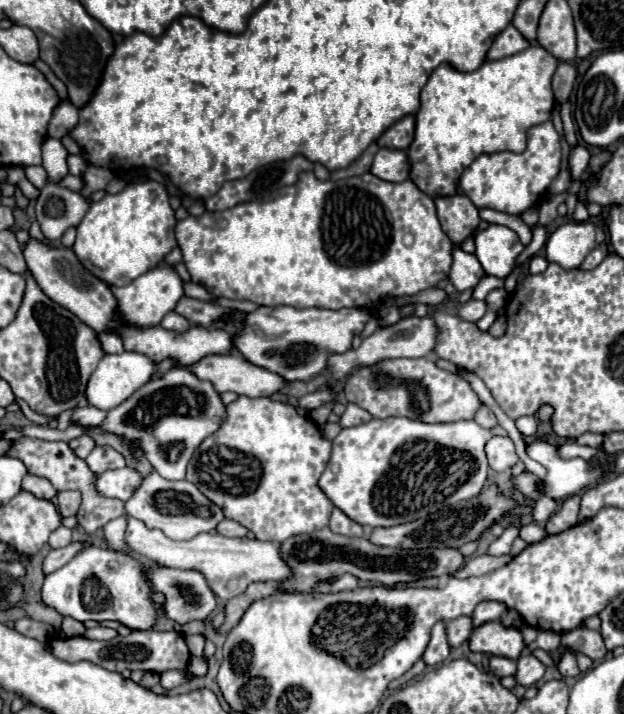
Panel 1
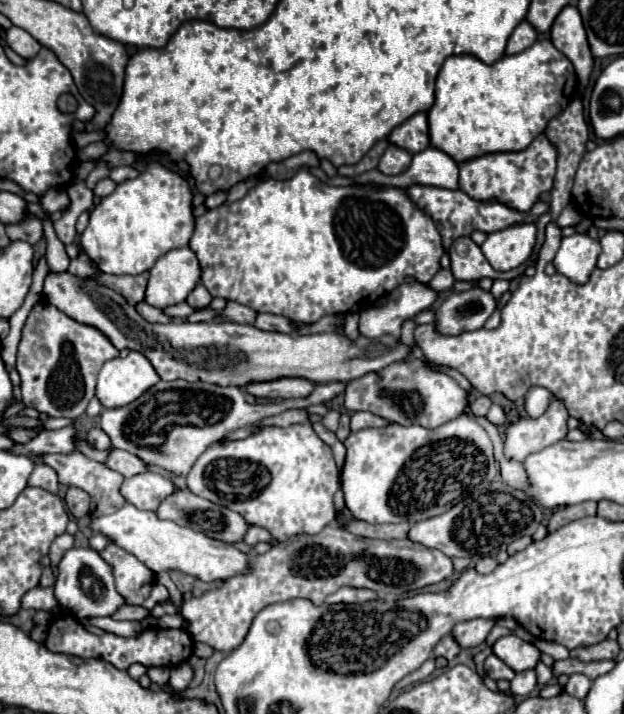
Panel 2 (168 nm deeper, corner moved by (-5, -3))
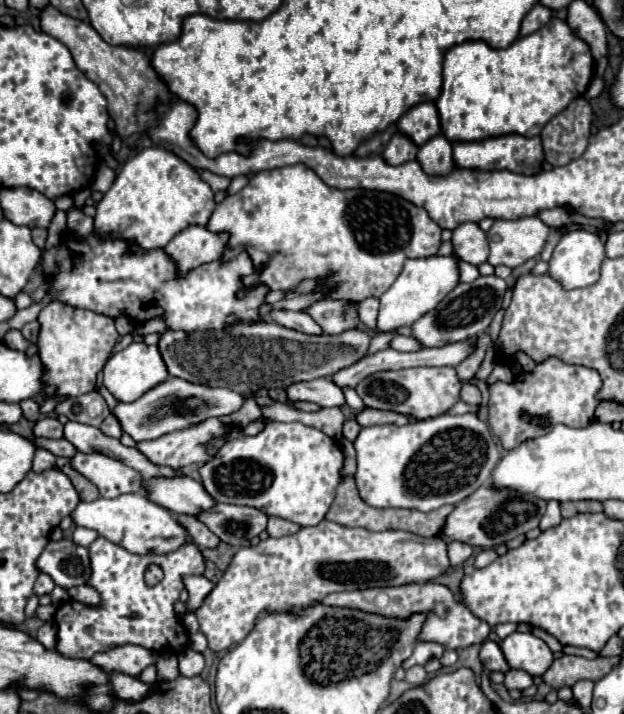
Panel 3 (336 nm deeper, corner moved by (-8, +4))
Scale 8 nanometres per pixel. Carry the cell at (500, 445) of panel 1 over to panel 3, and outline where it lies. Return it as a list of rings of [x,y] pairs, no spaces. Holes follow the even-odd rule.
[[[554,356],[536,362],[532,372],[516,376],[512,382],[488,384],[488,424],[504,446],[516,448],[524,440],[548,434],[556,424],[582,428],[594,422],[594,410],[600,404],[596,398],[602,388],[600,374],[594,368],[566,364]]]

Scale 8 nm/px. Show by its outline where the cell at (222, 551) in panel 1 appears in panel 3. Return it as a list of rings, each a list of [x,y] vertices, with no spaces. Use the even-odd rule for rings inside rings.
[[[144,492],[124,494],[114,500],[108,500],[102,496],[92,502],[82,500],[72,510],[70,518],[74,520],[76,526],[96,530],[102,538],[106,538],[114,544],[120,544],[128,552],[172,552],[188,540],[188,534],[178,524],[176,516],[170,510],[166,510],[164,506],[150,502]]]

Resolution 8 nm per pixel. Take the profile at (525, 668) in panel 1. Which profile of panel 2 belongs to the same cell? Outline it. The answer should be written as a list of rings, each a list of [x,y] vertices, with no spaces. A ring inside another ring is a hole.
[[[535,669],[521,671],[511,681],[511,693],[515,693],[515,695],[529,695],[535,687],[537,687],[537,673],[535,673]]]

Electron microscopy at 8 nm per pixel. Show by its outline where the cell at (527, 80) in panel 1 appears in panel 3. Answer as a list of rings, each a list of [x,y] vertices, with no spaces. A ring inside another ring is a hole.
[[[552,18],[544,28],[518,38],[504,50],[490,48],[482,40],[470,40],[462,42],[458,46],[452,46],[446,52],[444,58],[444,86],[442,94],[436,100],[436,108],[440,112],[440,124],[442,134],[454,142],[472,142],[472,140],[484,140],[492,136],[502,134],[520,134],[520,136],[538,136],[540,128],[556,116],[556,112],[562,112],[574,98],[582,96],[592,80],[594,74],[594,58],[590,52],[590,46],[572,32],[566,20]]]

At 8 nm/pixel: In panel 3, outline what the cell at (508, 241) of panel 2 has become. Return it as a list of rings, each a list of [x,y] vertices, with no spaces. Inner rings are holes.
[[[524,216],[516,220],[494,220],[488,230],[492,266],[504,264],[516,268],[530,258],[540,256],[550,228],[538,216]]]

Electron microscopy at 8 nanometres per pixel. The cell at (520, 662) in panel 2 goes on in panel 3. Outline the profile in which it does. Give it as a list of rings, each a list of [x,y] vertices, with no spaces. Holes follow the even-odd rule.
[[[514,632],[500,644],[510,668],[524,670],[530,676],[542,676],[554,662],[554,654],[548,644],[534,634]]]

